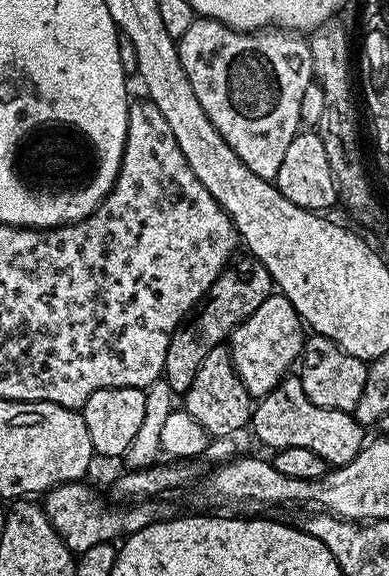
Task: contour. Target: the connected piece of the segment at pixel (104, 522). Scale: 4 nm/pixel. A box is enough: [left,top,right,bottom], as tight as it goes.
[40,481,167,553]

